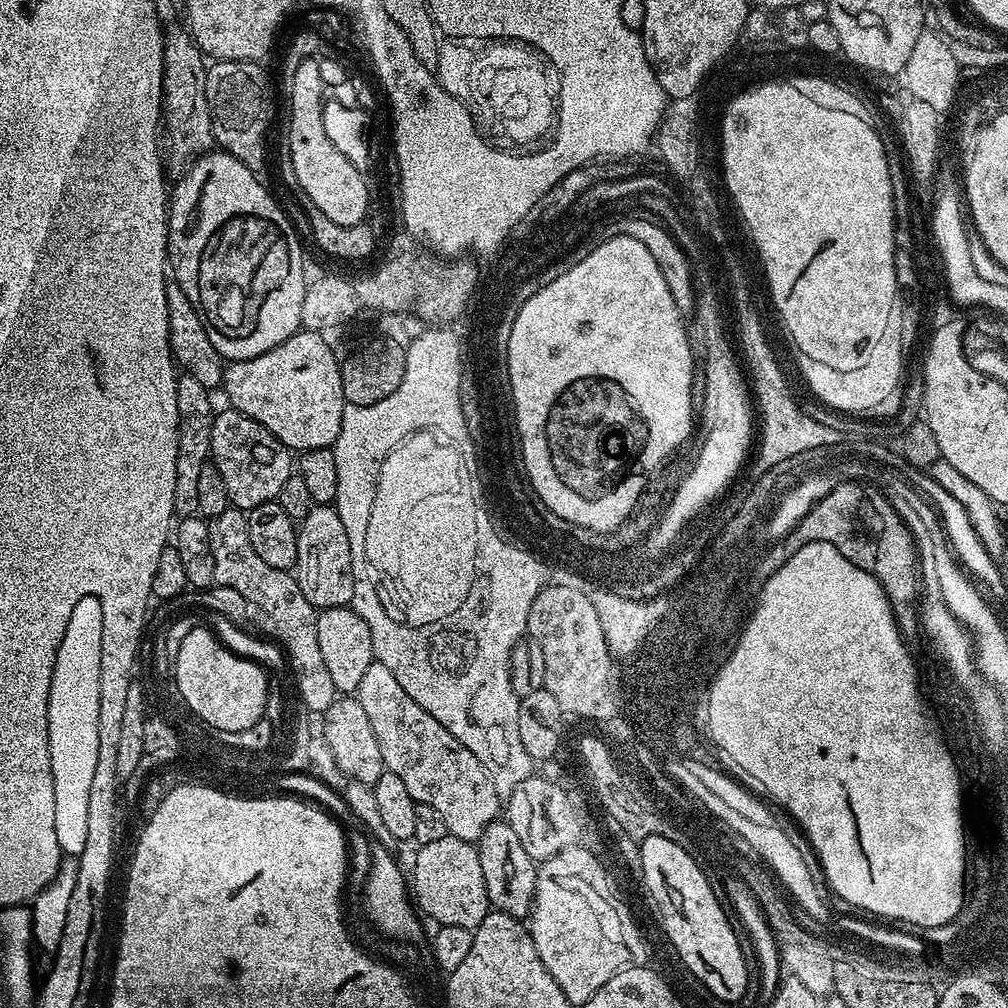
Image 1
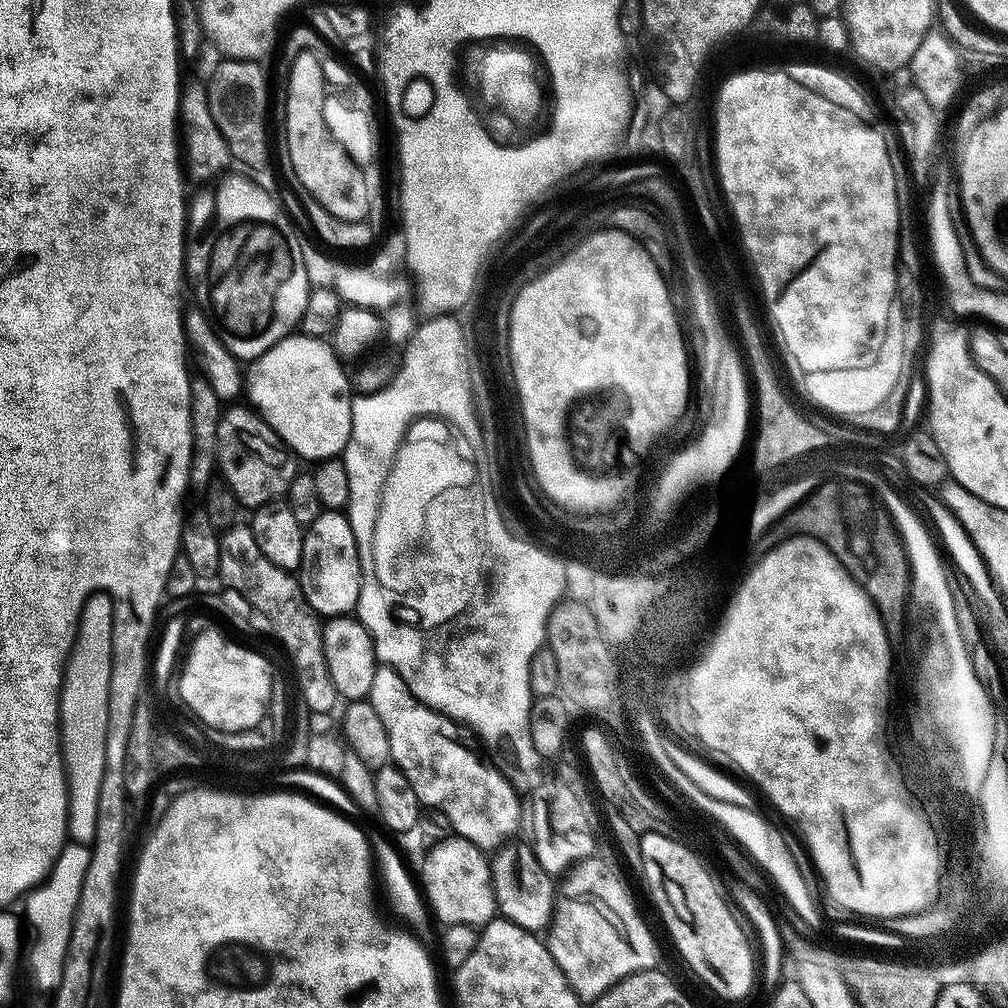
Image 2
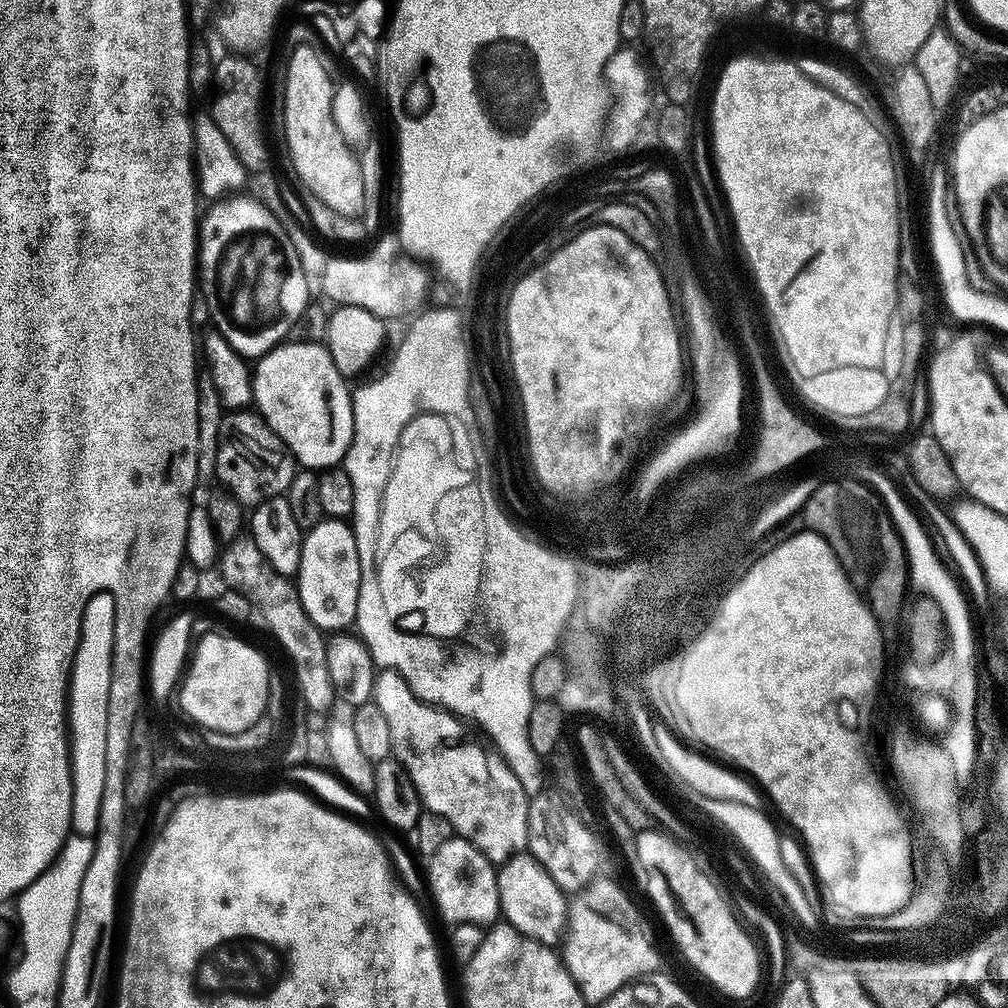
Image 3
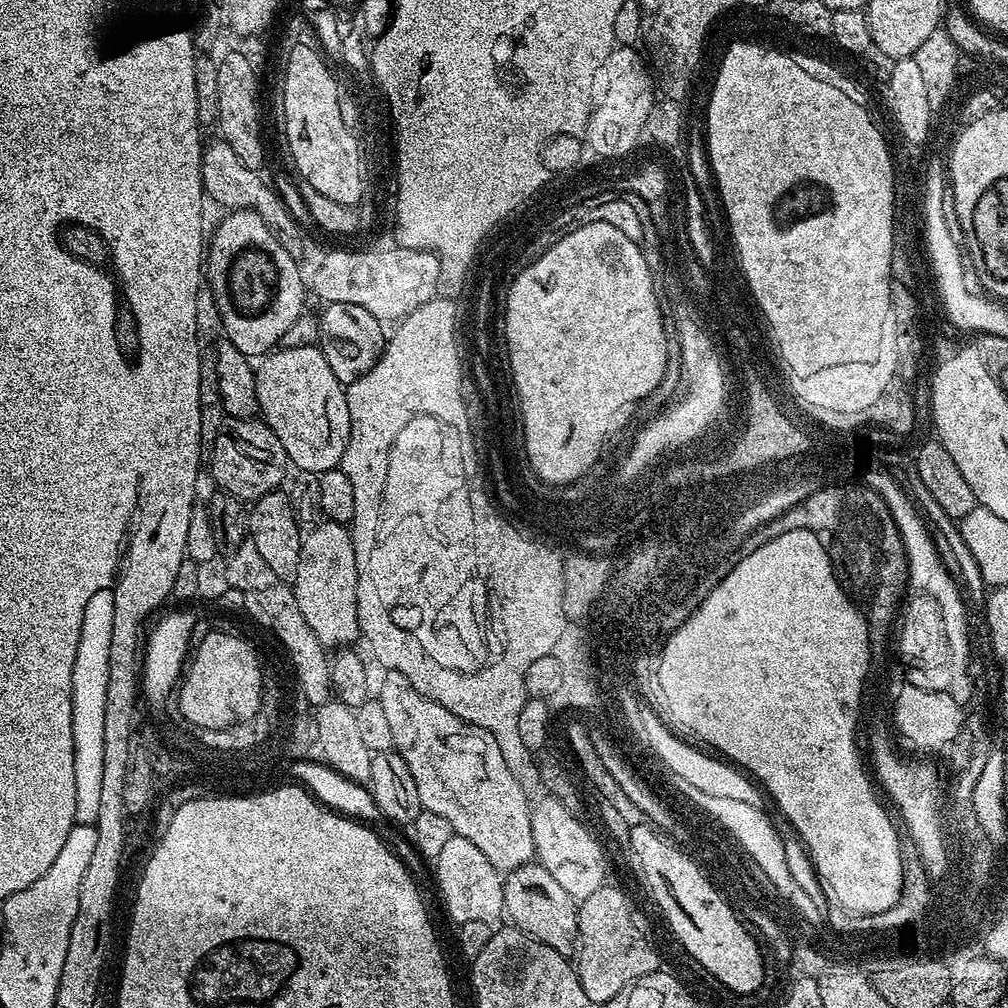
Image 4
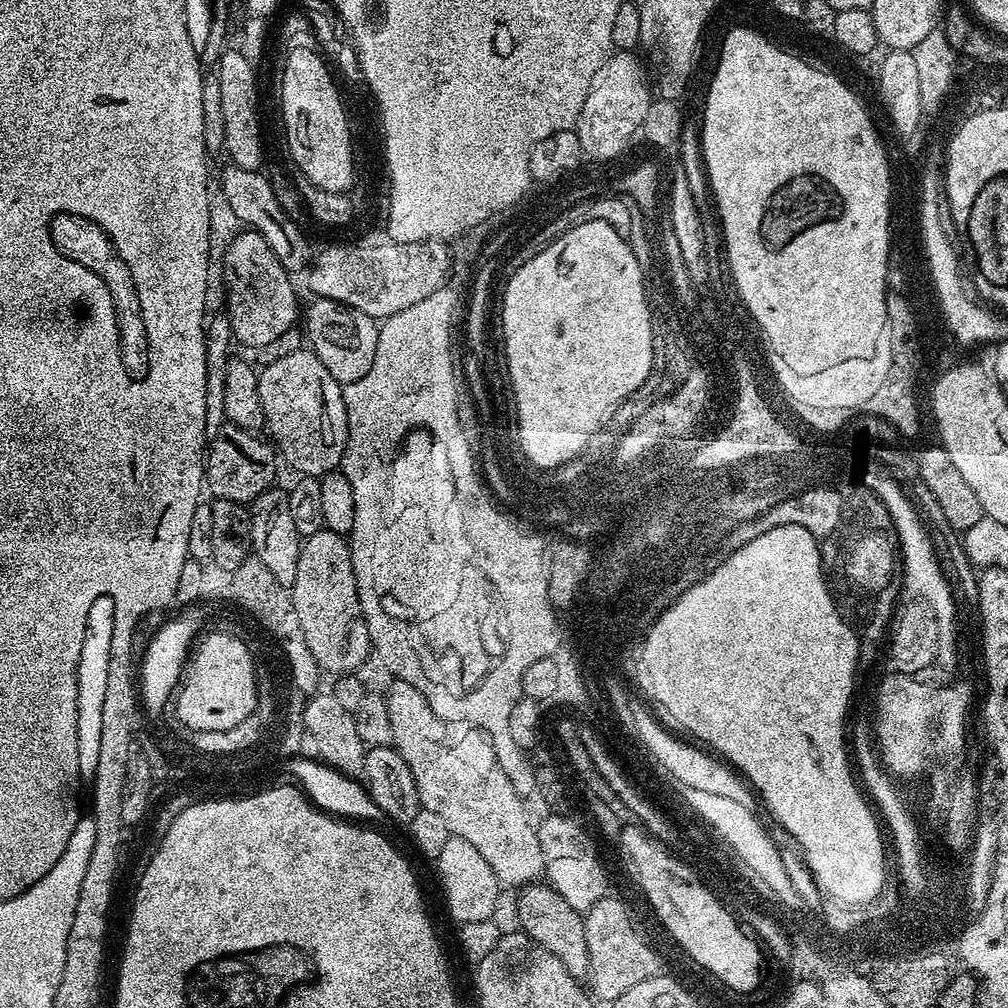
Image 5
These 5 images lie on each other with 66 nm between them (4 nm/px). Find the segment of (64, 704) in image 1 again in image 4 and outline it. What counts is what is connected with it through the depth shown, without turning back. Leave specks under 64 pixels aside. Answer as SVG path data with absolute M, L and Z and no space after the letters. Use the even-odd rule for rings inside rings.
M110 589L90 594L86 614L82 614L82 634L78 638L78 654L74 658L72 679L72 729L74 730L74 814L77 824L95 824L101 803L103 763L105 761L106 688L110 675L110 648L114 634L114 594Z

